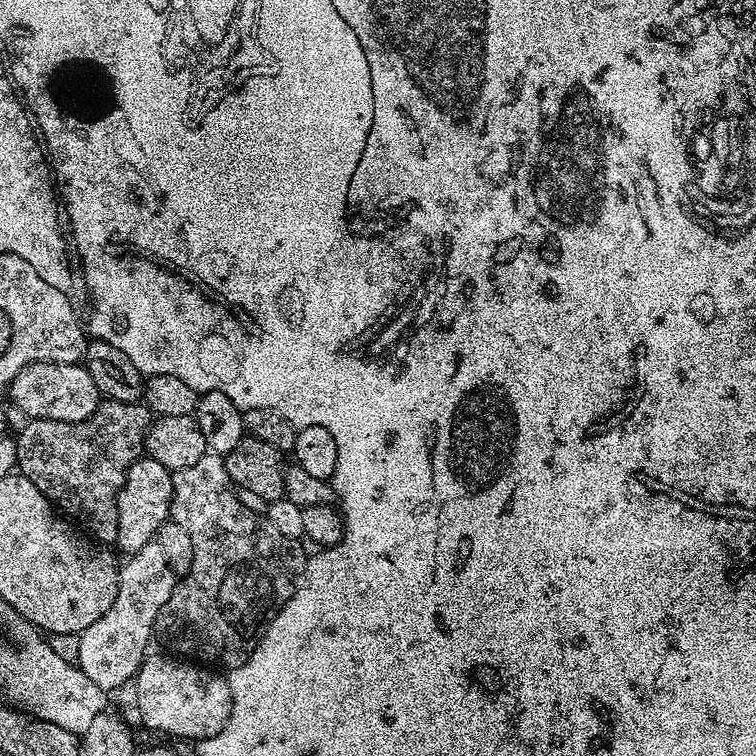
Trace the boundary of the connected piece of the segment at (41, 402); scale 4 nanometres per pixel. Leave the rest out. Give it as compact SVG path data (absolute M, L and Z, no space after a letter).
M38 362L23 368L14 378L10 389L10 404L31 416L33 420L57 420L58 422L82 422L98 410L101 394L94 386L83 363L51 364Z

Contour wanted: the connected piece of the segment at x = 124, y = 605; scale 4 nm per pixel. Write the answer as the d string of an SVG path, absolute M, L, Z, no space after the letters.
M159 542L142 546L142 550L127 557L119 569L118 598L114 598L114 606L110 606L110 610L102 614L94 626L79 633L80 645L76 648L75 656L86 678L90 678L94 686L105 690L120 688L135 677L140 663L149 655L148 643L154 640L156 619L170 602L172 591L178 583L178 577Z

